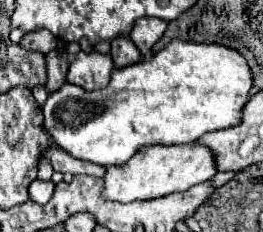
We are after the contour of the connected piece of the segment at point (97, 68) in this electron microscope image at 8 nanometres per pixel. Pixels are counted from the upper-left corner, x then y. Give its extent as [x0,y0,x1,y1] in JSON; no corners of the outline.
[68,51,114,91]

